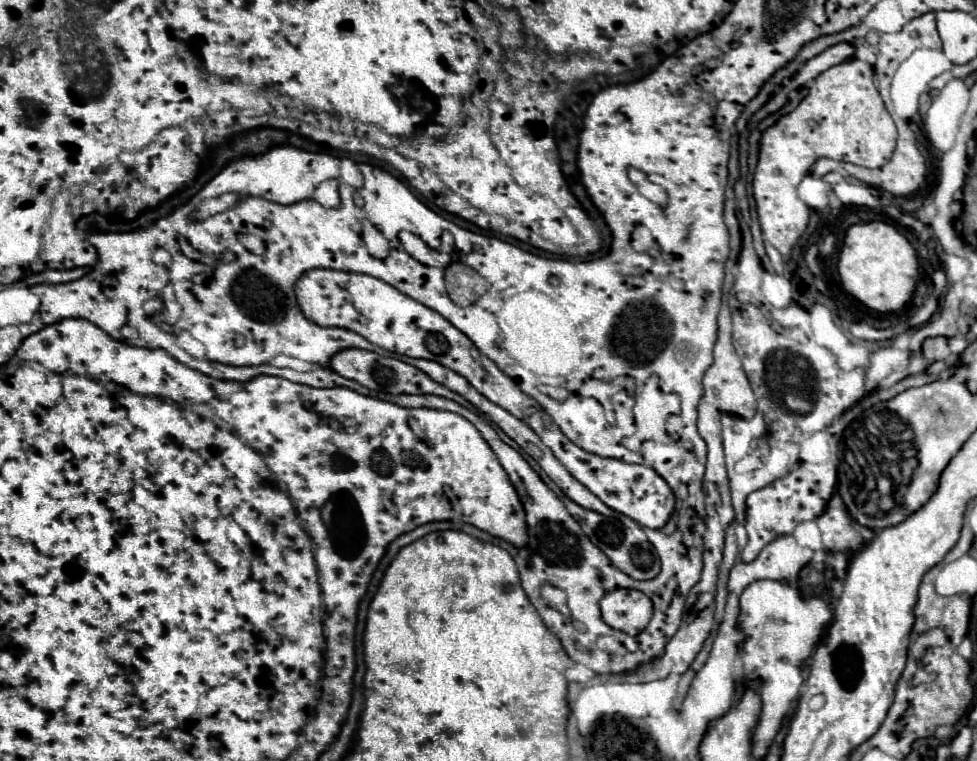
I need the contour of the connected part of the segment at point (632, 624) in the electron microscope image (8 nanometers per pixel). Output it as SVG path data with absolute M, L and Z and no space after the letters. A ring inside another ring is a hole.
M616 588L606 592L600 600L602 620L620 632L630 636L640 634L652 618L652 600L640 590Z

